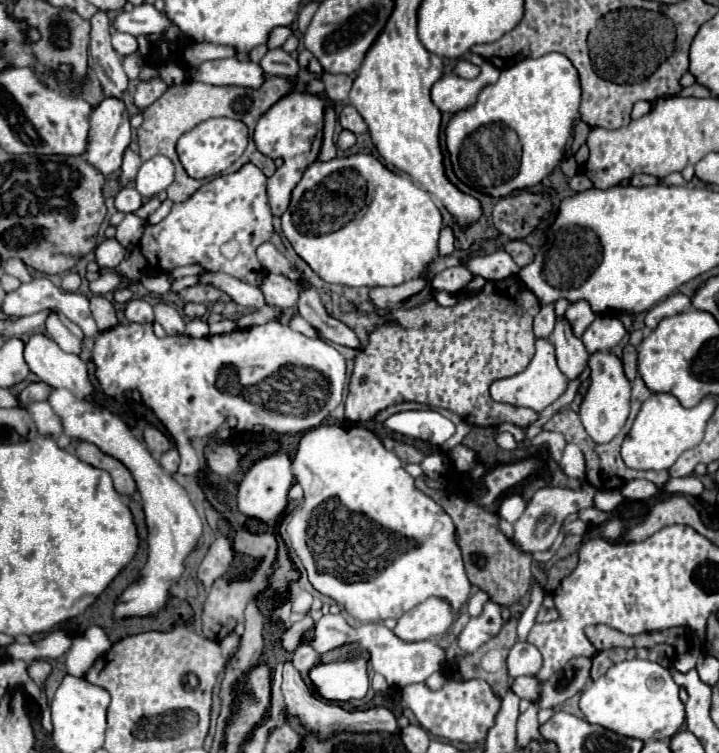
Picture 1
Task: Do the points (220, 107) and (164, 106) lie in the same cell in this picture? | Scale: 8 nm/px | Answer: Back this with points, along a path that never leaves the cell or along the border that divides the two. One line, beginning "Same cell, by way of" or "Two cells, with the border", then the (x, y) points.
Same cell, by way of (192, 109)

